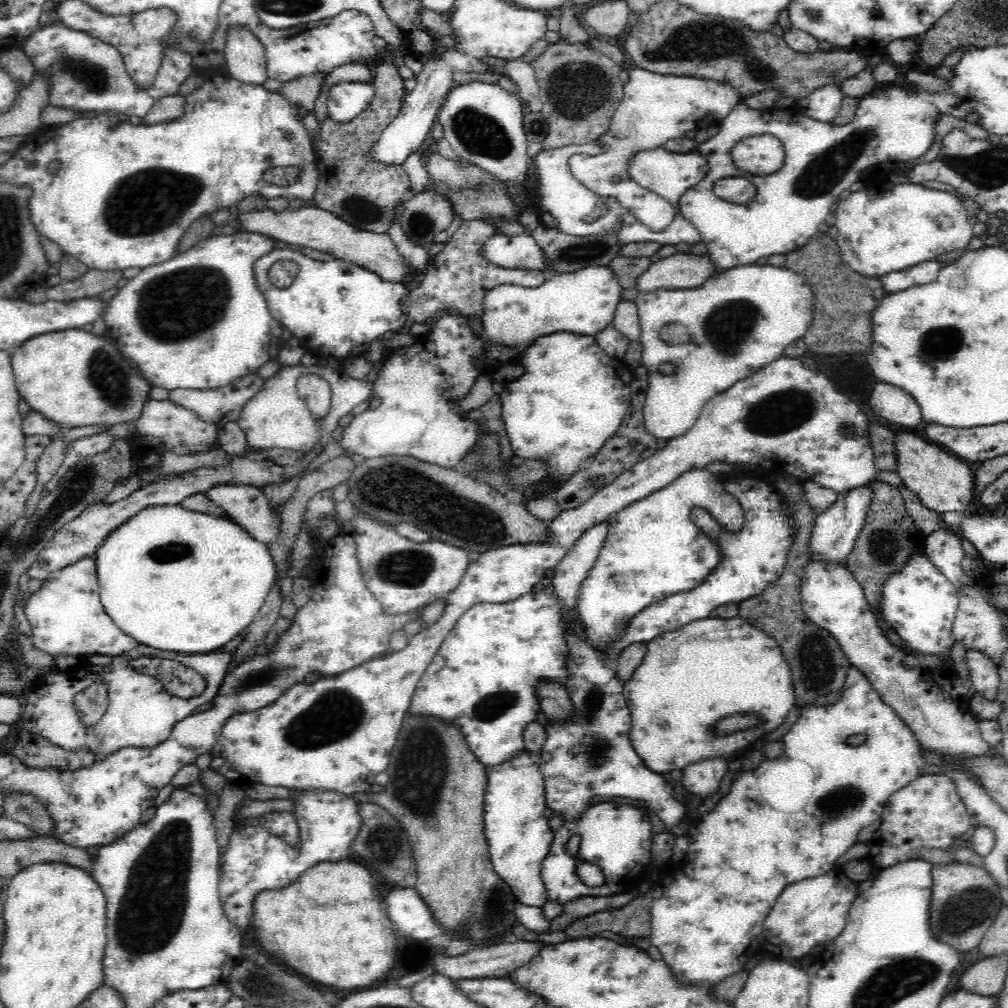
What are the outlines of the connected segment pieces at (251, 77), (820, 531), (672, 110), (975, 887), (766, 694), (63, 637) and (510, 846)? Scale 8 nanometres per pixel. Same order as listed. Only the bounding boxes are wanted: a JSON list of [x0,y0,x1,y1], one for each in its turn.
[[224,27,268,85],[810,485,872,563],[568,68,742,232],[929,864,1003,950],[623,615,795,774],[22,555,139,660],[483,750,552,908]]

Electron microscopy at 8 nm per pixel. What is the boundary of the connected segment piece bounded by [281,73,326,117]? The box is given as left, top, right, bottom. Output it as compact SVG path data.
M316 73L284 83L281 95L291 100L291 106L297 108L297 114L300 117L303 117L306 112L314 109L314 102L318 92L320 92L324 76L326 76L326 73Z

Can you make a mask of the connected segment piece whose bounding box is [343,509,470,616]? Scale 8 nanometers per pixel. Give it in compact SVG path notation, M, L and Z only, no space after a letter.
M346 509L344 514L346 532L355 540L357 560L365 586L378 599L386 613L392 616L420 610L434 600L446 599L461 581L470 564L468 552L430 540L424 544L414 544L401 537L388 524Z

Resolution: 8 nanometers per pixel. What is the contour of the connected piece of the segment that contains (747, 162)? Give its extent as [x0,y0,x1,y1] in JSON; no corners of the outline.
[731,134,784,174]

